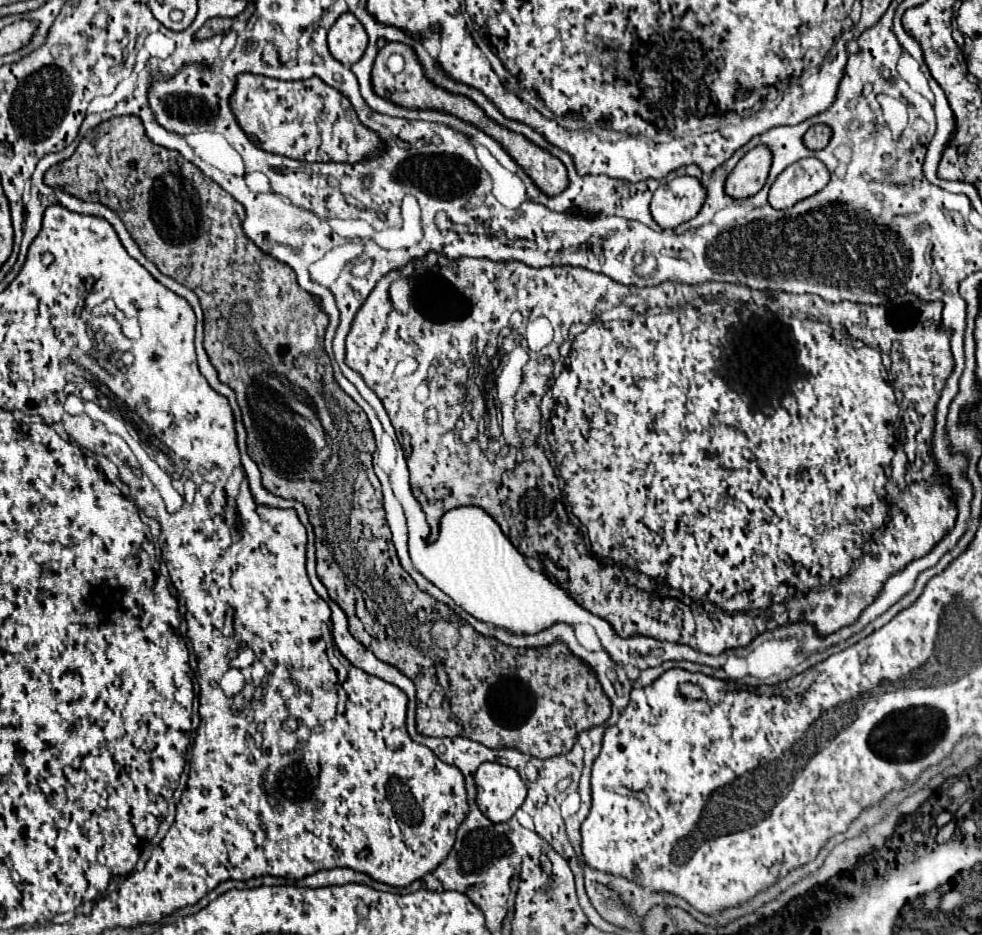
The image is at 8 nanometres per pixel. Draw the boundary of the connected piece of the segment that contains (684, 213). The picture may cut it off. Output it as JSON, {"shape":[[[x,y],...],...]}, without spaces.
{"shape":[[[692,176],[674,178],[666,186],[660,186],[650,204],[654,222],[660,228],[676,228],[682,222],[694,218],[704,204],[704,188]]]}

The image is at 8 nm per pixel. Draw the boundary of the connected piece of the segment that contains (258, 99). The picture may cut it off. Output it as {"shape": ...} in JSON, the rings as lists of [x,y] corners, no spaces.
{"shape":[[[240,74],[236,78],[236,88],[230,98],[230,108],[246,132],[246,136],[258,148],[274,154],[282,154],[294,160],[306,162],[358,162],[370,154],[370,158],[378,156],[382,150],[382,142],[376,132],[362,126],[356,118],[356,112],[346,96],[342,96],[336,88],[328,86],[320,78],[308,78],[300,82],[284,82],[268,76],[256,74]]]}

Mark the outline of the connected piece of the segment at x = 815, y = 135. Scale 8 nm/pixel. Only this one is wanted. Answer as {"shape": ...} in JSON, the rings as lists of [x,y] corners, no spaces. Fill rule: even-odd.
{"shape":[[[816,124],[816,126],[812,126],[812,128],[804,134],[804,146],[810,148],[810,150],[820,150],[820,148],[824,148],[824,146],[828,144],[830,134],[832,134],[832,132],[830,132],[828,126]]]}

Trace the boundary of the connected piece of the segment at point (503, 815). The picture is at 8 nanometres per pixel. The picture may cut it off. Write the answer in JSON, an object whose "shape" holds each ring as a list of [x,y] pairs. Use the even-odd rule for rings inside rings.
{"shape":[[[484,762],[476,776],[476,802],[492,822],[508,822],[526,798],[526,786],[514,768]]]}

